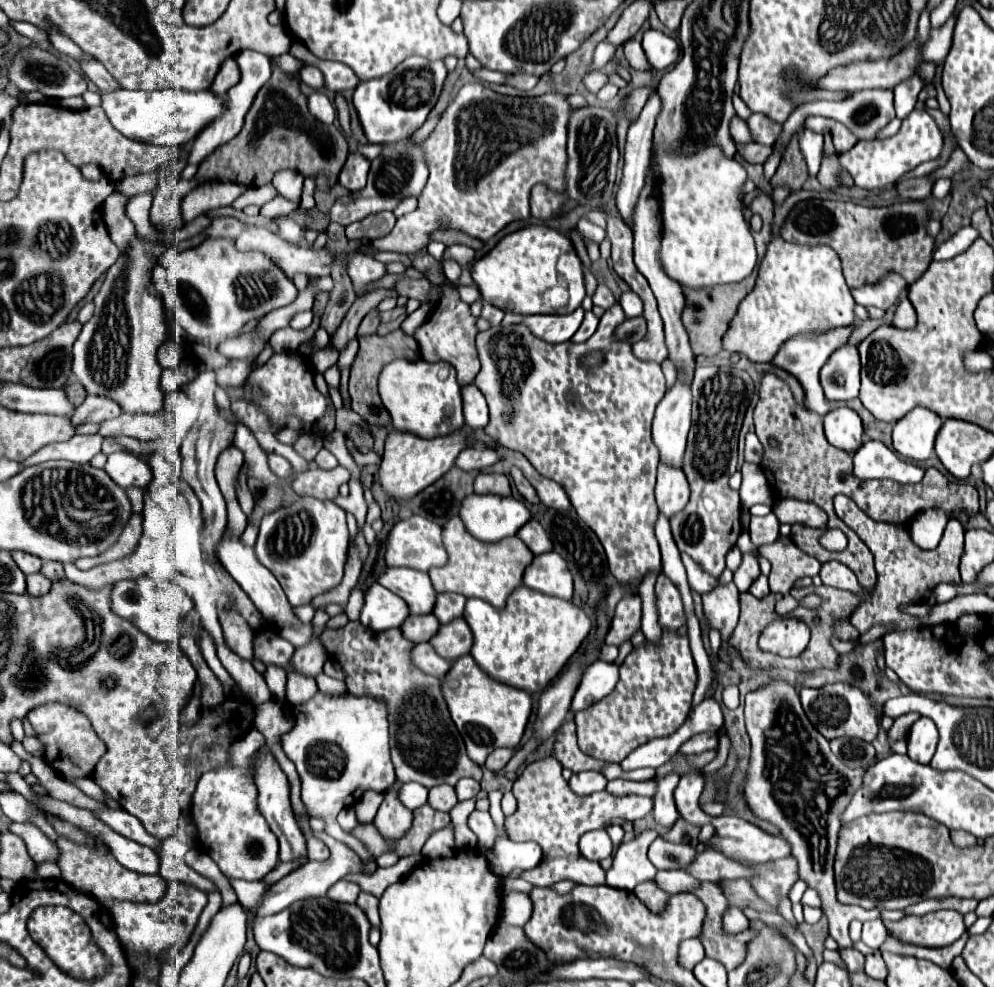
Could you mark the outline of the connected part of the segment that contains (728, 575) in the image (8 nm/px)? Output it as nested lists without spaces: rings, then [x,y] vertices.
[[[682,552],[680,558],[682,558],[682,564],[686,566],[690,586],[692,586],[696,592],[700,592],[700,594],[712,592],[716,586],[722,586],[722,584],[732,582],[732,572],[730,572],[730,570],[724,570],[720,578],[712,578],[710,574],[704,574],[704,572],[702,572],[694,562],[692,562],[692,558],[688,558],[688,554]]]

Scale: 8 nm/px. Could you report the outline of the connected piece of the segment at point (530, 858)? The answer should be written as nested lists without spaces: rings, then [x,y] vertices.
[[[500,838],[500,842],[496,842],[494,846],[496,850],[496,860],[490,862],[492,870],[500,876],[508,876],[508,872],[512,868],[522,868],[522,870],[530,870],[536,868],[542,860],[542,850],[540,846],[536,846],[536,842],[530,844],[516,844],[508,838]]]

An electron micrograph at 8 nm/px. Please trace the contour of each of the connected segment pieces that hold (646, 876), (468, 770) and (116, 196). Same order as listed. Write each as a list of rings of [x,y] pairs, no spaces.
[[[644,830],[630,842],[622,842],[614,854],[612,868],[606,870],[606,884],[612,888],[634,890],[636,884],[644,880],[652,880],[656,868],[648,860],[646,852],[650,842],[658,838],[656,830]]]
[[[348,622],[344,628],[324,630],[320,642],[344,670],[350,694],[372,694],[388,702],[392,764],[400,782],[420,782],[422,786],[432,788],[438,784],[454,786],[460,778],[482,780],[482,768],[468,758],[464,740],[448,714],[440,680],[410,664],[408,650],[412,650],[414,644],[404,640],[398,628],[374,632],[358,622]]]
[[[112,192],[104,202],[104,222],[108,226],[112,242],[118,248],[126,246],[132,240],[132,234],[136,232],[132,220],[126,216],[126,204],[128,196],[122,192]]]

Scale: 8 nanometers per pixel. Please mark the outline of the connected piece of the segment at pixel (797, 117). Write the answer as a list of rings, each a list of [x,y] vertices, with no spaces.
[[[858,90],[858,92],[852,92],[848,98],[844,100],[838,100],[838,102],[828,102],[828,100],[822,100],[822,102],[810,102],[810,104],[804,104],[800,106],[798,110],[794,110],[790,114],[790,118],[782,124],[782,132],[776,140],[776,144],[772,146],[772,154],[768,156],[768,160],[764,162],[764,176],[766,178],[772,178],[776,168],[778,168],[778,162],[780,162],[780,154],[782,154],[782,144],[786,144],[790,140],[790,136],[798,130],[798,126],[802,124],[802,120],[806,116],[812,116],[812,114],[818,114],[818,116],[830,116],[832,120],[838,120],[842,124],[846,124],[846,128],[856,134],[860,140],[872,140],[876,136],[878,130],[882,130],[892,118],[894,118],[894,102],[892,102],[892,90]]]

